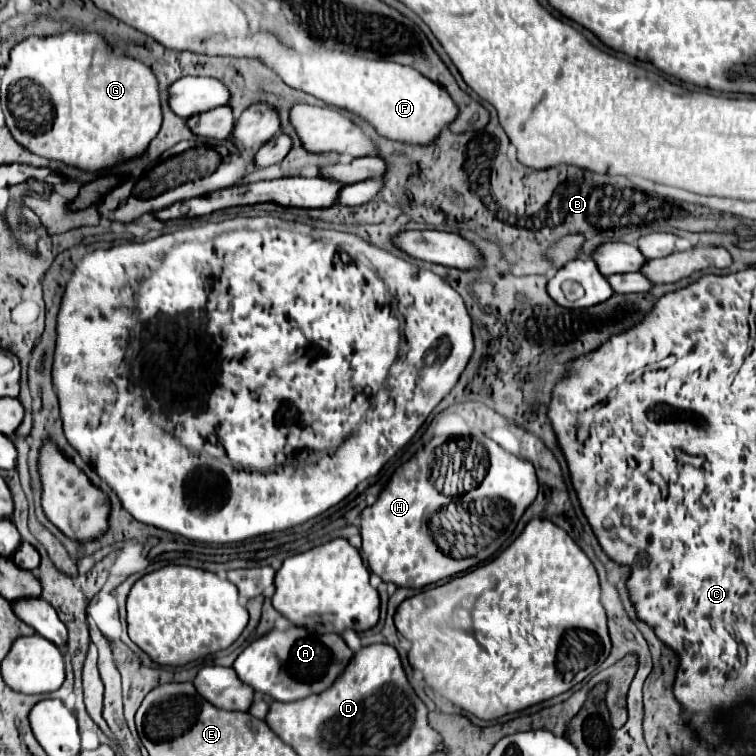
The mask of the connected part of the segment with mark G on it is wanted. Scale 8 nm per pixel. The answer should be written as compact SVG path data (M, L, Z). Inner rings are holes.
M75 31L49 37L31 35L11 49L9 65L1 79L1 109L11 135L31 153L87 171L141 155L159 133L163 117L157 77L143 61L117 53L99 33Z

